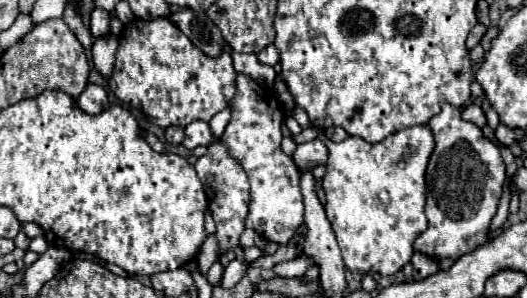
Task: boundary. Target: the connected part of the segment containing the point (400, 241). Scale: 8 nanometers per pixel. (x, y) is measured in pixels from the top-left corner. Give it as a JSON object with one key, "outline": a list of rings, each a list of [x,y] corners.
{"outline":[[[413,125],[413,127],[407,127],[403,131],[397,131],[393,135],[389,135],[387,139],[383,139],[381,143],[367,143],[363,141],[361,137],[347,137],[345,141],[330,141],[325,137],[324,130],[319,134],[327,149],[329,149],[329,159],[327,159],[327,173],[323,177],[323,189],[325,189],[325,195],[327,195],[327,201],[325,201],[325,213],[327,213],[327,219],[331,221],[333,225],[333,231],[337,235],[337,241],[339,241],[339,247],[341,247],[341,253],[343,253],[343,261],[345,261],[345,267],[351,271],[351,273],[361,273],[361,275],[395,275],[399,269],[403,269],[403,265],[407,265],[413,257],[413,241],[417,239],[417,235],[421,235],[425,229],[427,229],[427,219],[425,219],[425,213],[423,213],[423,207],[425,207],[425,169],[427,169],[427,163],[429,163],[429,155],[433,153],[433,147],[435,147],[435,139],[433,139],[433,131],[429,131],[427,125]]]}

